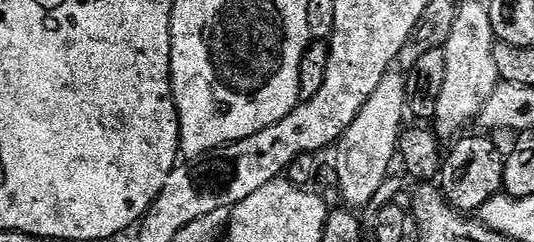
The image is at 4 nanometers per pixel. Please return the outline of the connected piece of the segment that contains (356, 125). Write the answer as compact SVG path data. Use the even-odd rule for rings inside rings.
M392 71L385 75L385 79L381 79L381 83L377 83L377 91L373 91L373 95L369 95L369 99L365 103L365 107L361 107L361 111L357 115L357 119L353 119L353 123L349 123L349 127L339 138L334 146L335 153L335 181L339 184L339 193L344 197L346 204L351 207L366 207L371 202L373 195L377 195L381 183L385 183L385 179L392 172L391 164L396 164L397 154L399 152L399 135L404 128L403 113L408 112L407 103L407 77L402 72Z

